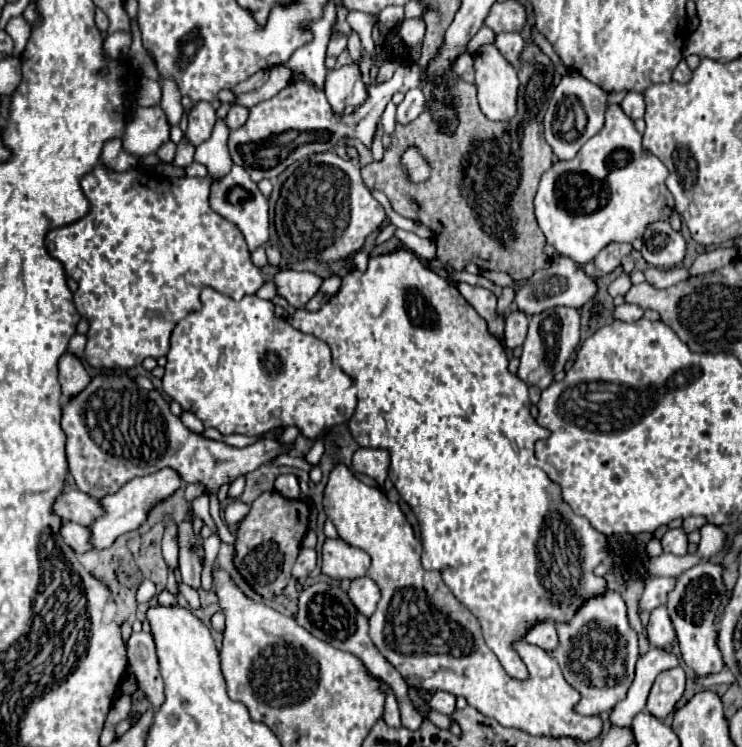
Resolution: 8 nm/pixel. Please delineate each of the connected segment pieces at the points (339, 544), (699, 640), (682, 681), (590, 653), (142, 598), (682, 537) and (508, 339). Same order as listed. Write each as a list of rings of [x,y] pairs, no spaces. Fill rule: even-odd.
[[[342,538],[326,540],[322,548],[322,572],[332,580],[356,580],[366,574],[370,556],[348,546]]]
[[[700,562],[678,576],[678,582],[668,596],[668,610],[670,610],[674,630],[678,636],[682,660],[694,670],[696,676],[718,674],[724,668],[722,654],[716,646],[718,632],[714,628],[714,618],[716,618],[716,610],[720,606],[722,592],[724,592],[724,584],[722,584],[720,564]]]
[[[682,668],[662,672],[650,690],[646,710],[658,720],[664,720],[668,714],[674,712],[676,702],[682,698],[684,690],[686,690],[686,674]]]
[[[608,590],[604,596],[590,598],[576,612],[576,616],[570,620],[570,624],[554,624],[554,626],[558,628],[560,646],[556,650],[552,650],[550,654],[558,660],[570,686],[574,686],[582,694],[582,700],[576,704],[576,712],[582,716],[610,712],[614,708],[614,704],[618,704],[618,700],[626,698],[626,692],[634,680],[634,666],[638,660],[638,634],[632,630],[632,626],[626,618],[626,604],[624,604],[622,596],[618,592]]]
[[[144,580],[144,582],[140,584],[140,588],[138,588],[136,600],[138,600],[138,602],[150,602],[150,598],[154,598],[154,596],[156,596],[156,588],[154,588],[154,584],[148,582],[148,580]]]
[[[682,528],[678,530],[668,530],[662,538],[662,548],[668,554],[676,554],[676,556],[684,556],[688,554],[688,536]]]
[[[510,312],[510,316],[506,318],[506,334],[504,334],[504,342],[508,348],[516,348],[522,346],[524,338],[528,332],[528,318],[522,312]]]

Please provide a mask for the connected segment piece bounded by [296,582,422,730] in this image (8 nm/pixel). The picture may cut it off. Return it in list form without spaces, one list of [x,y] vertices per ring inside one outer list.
[[[318,582],[318,584],[310,586],[310,588],[304,588],[302,594],[300,594],[300,602],[298,602],[296,622],[302,628],[306,628],[312,636],[316,636],[318,640],[322,640],[322,642],[326,642],[326,644],[330,644],[330,646],[334,646],[338,650],[344,650],[344,652],[350,652],[350,654],[358,656],[372,674],[380,676],[382,680],[386,680],[392,686],[392,690],[396,694],[396,700],[398,700],[398,706],[400,706],[402,726],[406,726],[410,730],[420,728],[422,714],[414,708],[414,704],[410,700],[410,686],[406,684],[406,680],[402,680],[402,674],[378,652],[378,648],[374,646],[374,642],[368,636],[368,618],[364,618],[354,608],[348,594],[338,584]]]

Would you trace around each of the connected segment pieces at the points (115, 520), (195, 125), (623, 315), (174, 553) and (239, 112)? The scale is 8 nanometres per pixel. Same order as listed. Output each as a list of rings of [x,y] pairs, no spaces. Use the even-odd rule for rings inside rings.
[[[162,468],[162,470],[152,472],[148,476],[132,478],[118,492],[100,498],[98,504],[102,504],[102,512],[104,514],[98,520],[94,520],[94,524],[90,524],[90,544],[92,544],[92,550],[110,548],[112,542],[120,534],[140,528],[144,524],[144,520],[146,520],[146,514],[148,514],[150,506],[160,502],[160,500],[164,500],[164,498],[168,498],[180,486],[182,486],[182,478],[178,476],[178,472],[174,472],[174,468]]]
[[[198,102],[196,108],[190,110],[188,116],[188,128],[186,128],[186,140],[192,146],[202,144],[204,140],[210,138],[212,128],[216,122],[216,110],[208,102]]]
[[[622,304],[622,306],[614,308],[614,318],[622,320],[622,322],[636,322],[642,318],[642,314],[644,314],[644,310],[636,304]]]
[[[174,524],[168,526],[168,530],[164,532],[164,540],[162,540],[162,554],[166,564],[176,570],[178,568],[178,546],[174,544]]]
[[[234,106],[228,116],[226,116],[226,124],[234,130],[234,128],[240,128],[244,122],[248,120],[248,108],[242,108],[242,106]]]

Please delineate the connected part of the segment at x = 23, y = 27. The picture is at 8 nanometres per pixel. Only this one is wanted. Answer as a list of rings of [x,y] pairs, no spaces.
[[[17,16],[8,21],[5,30],[14,41],[13,56],[20,57],[26,47],[27,39],[31,33],[31,27],[22,16]]]

